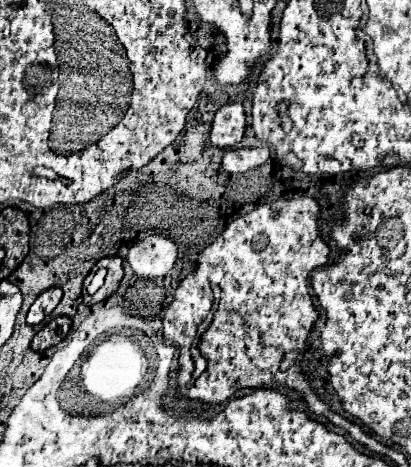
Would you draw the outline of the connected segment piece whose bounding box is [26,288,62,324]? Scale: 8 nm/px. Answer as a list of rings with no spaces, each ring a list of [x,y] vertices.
[[[60,288],[44,290],[44,292],[34,300],[34,304],[30,306],[28,316],[26,316],[26,322],[28,322],[28,324],[40,324],[40,322],[58,306],[60,298],[62,298],[62,290],[60,290]]]

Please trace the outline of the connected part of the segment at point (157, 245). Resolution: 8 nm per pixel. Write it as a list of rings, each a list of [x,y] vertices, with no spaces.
[[[152,234],[132,244],[126,254],[126,260],[132,266],[136,276],[158,278],[158,276],[166,276],[172,270],[176,256],[178,250],[172,240]]]

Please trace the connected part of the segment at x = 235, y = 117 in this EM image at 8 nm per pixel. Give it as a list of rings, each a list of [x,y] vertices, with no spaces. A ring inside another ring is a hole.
[[[226,104],[222,106],[212,122],[210,142],[218,148],[234,148],[240,144],[246,128],[246,114],[242,104]]]

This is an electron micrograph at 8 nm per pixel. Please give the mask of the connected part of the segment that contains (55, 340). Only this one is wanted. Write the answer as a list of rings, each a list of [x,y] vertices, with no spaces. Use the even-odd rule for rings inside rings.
[[[60,316],[60,318],[54,318],[52,322],[48,322],[32,340],[32,350],[34,352],[44,352],[48,350],[50,346],[56,346],[60,344],[68,332],[70,332],[70,326],[72,326],[72,320],[68,316]]]

